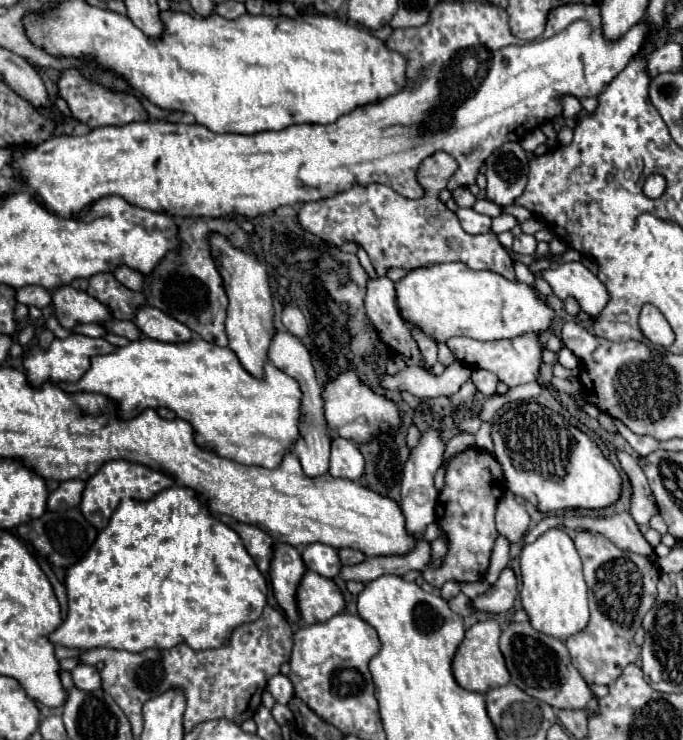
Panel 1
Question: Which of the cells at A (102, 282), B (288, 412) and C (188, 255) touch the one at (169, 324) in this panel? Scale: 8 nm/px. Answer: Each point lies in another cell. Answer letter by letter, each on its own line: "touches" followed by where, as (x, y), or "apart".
A: touches (136, 309)
B: touches (166, 341)
C: touches (171, 316)

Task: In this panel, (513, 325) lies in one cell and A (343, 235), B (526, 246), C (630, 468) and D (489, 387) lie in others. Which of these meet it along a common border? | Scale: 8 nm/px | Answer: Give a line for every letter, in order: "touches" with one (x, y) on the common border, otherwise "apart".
A: touches (467, 265)
B: apart
C: apart
D: apart

